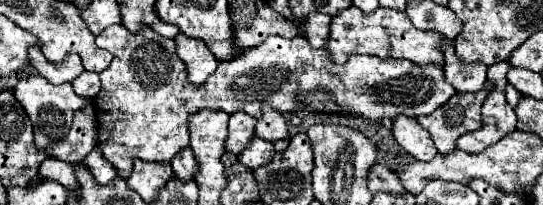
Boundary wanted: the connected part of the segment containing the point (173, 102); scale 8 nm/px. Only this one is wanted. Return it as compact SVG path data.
M124 24L110 26L96 36L96 44L106 48L114 60L112 64L100 74L102 90L94 100L96 118L98 118L98 144L106 160L118 168L118 176L126 178L130 174L134 158L142 158L146 162L162 162L170 164L172 158L188 148L188 116L200 110L222 110L228 114L246 112L254 118L262 116L262 104L272 106L278 112L298 112L304 110L304 96L322 90L330 96L340 110L348 110L352 116L360 116L370 124L380 124L382 120L396 120L398 116L416 118L422 114L434 112L438 106L446 104L456 92L444 80L442 66L418 66L404 58L378 58L378 56L360 56L354 54L348 58L346 64L336 64L330 60L330 52L314 50L306 38L280 38L270 36L260 46L246 50L244 56L234 60L222 60L212 76L204 84L192 84L188 80L186 64L176 54L176 42L172 38L164 38L154 32L150 26L142 26L138 32L130 32Z

